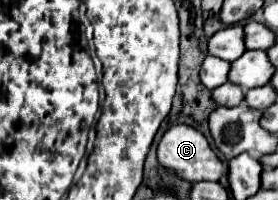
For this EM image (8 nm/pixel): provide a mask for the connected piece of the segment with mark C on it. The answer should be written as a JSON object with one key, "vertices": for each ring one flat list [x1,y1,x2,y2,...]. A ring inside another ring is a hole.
{"vertices":[[173,125,163,135,159,149,157,149,157,155,159,155,159,163,163,167,173,169,177,177,187,179,187,181,219,181,221,175,225,173,221,159,213,153,207,139,197,129,187,127,187,125]]}

